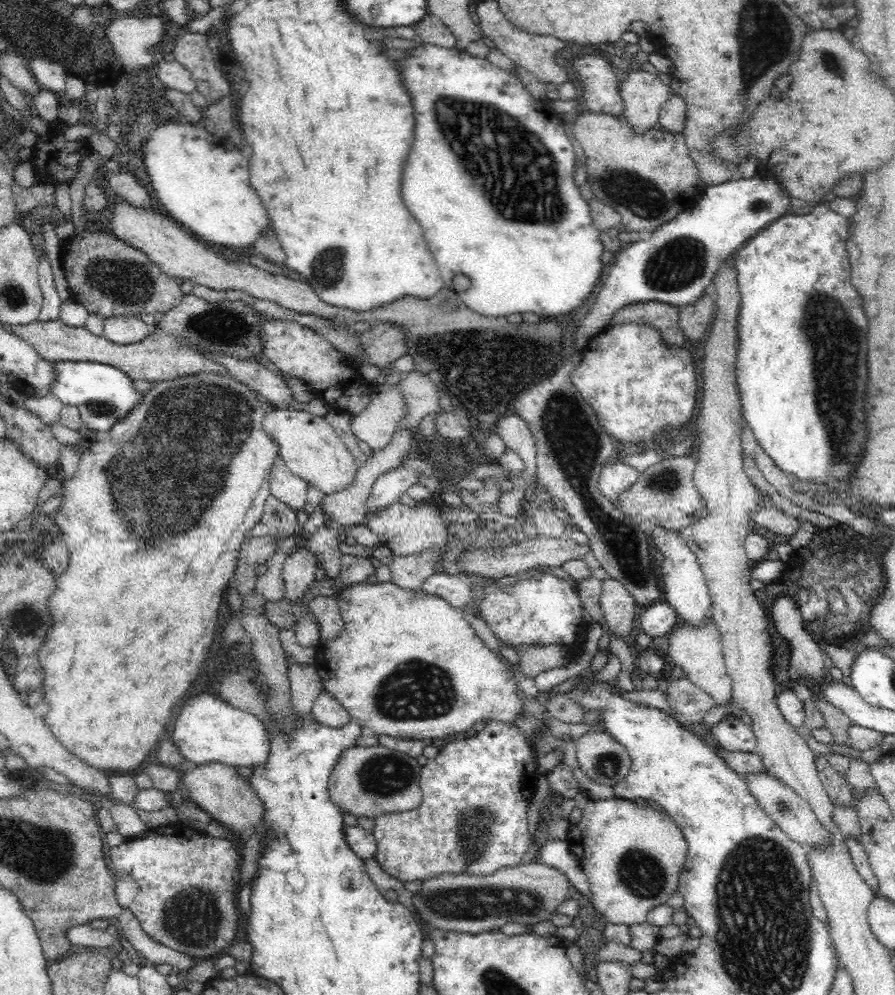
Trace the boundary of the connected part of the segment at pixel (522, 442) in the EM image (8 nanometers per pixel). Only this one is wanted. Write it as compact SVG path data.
M516 411L510 412L506 418L500 418L495 422L492 432L500 437L506 448L516 452L524 460L525 469L522 472L524 479L537 480L537 448L534 435Z

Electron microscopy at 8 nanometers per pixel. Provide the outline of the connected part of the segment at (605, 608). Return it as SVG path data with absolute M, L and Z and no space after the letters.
M607 576L601 580L600 606L612 633L626 640L632 636L636 601L618 580Z

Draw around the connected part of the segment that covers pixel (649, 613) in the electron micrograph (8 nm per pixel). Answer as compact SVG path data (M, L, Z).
M668 601L653 603L640 616L641 630L652 638L665 639L677 625L677 612Z

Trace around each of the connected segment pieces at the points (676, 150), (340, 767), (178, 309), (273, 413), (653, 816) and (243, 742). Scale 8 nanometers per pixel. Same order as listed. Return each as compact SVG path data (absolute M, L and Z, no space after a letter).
M591 110L577 112L575 121L569 123L571 132L584 151L586 183L590 185L596 199L616 209L616 213L620 216L622 230L628 233L633 230L634 232L654 231L678 216L680 212L688 211L697 198L697 194L702 191L703 187L697 175L696 164L689 157L688 146L681 133L672 134L659 127L637 133L628 121L610 114L598 114Z
M382 745L346 748L329 778L331 801L343 813L366 818L378 818L392 812L406 812L418 808L423 796L419 785L423 766L416 758L390 750Z
M192 293L186 294L182 302L168 310L160 317L160 322L151 329L149 335L140 342L121 345L108 340L100 335L93 335L84 327L73 327L63 323L60 319L40 323L38 320L18 327L6 327L24 342L36 349L42 359L56 363L58 361L96 361L100 364L109 364L127 373L134 380L148 380L148 382L160 382L163 380L182 379L184 376L230 375L219 357L232 356L238 360L256 361L266 354L266 337L262 336L262 314L254 310L254 306L242 304L242 302L226 302L226 304L208 304L200 297Z
M269 407L262 421L262 430L278 445L279 456L284 459L288 471L315 486L325 496L344 492L354 482L360 465L324 417L307 411Z
M613 797L590 800L583 810L581 820L571 823L567 843L588 879L592 906L612 924L642 924L647 914L659 904L664 904L677 892L679 878L687 859L688 843L683 832L668 813L646 805L640 807L631 800Z
M200 694L190 698L180 710L178 720L174 720L169 736L179 748L185 760L196 764L208 764L210 761L232 767L260 765L269 755L269 738L266 724L256 715L234 708L231 704L214 698L212 694Z

